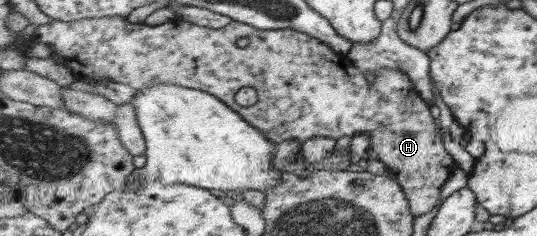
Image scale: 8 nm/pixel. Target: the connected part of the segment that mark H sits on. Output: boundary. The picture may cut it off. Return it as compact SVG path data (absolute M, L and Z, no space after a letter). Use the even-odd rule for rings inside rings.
M109 16L104 18L80 19L72 22L53 19L50 24L38 26L33 36L34 41L46 43L49 47L52 47L54 53L58 55L56 59L67 66L79 80L85 81L85 79L88 79L88 81L99 81L100 79L110 79L117 83L126 83L136 90L150 87L150 85L158 85L158 83L172 83L173 85L180 85L181 87L199 89L207 93L211 92L211 95L215 95L215 97L221 99L226 105L233 108L234 111L237 111L247 120L247 123L251 123L255 129L259 129L267 139L273 140L276 145L291 139L297 139L301 141L301 143L305 143L305 141L313 139L314 137L328 138L336 141L341 139L341 137L351 138L359 135L367 135L371 141L369 154L372 152L376 153L377 160L385 164L392 173L392 176L402 184L402 188L406 191L407 197L409 198L411 211L417 217L419 217L419 215L425 215L425 213L429 213L431 209L437 207L437 203L441 201L441 189L443 189L443 185L447 183L447 179L453 175L455 161L453 161L453 157L447 153L447 149L445 149L445 145L443 145L443 133L440 132L441 128L439 124L435 125L435 120L437 119L431 115L431 109L429 109L430 105L422 99L420 92L416 90L414 83L402 69L382 67L375 71L373 76L368 76L358 67L354 67L347 55L337 53L330 45L323 43L320 39L308 33L297 31L296 29L260 30L248 23L241 23L235 20L230 20L229 24L223 28L212 29L178 20L176 17L164 24L149 26L144 22L129 23L127 18L123 16ZM241 37L248 37L249 41L243 49L237 45L237 41L239 41ZM247 86L257 91L258 102L251 107L243 108L235 101L235 95L239 93L239 89L243 89L243 87Z

